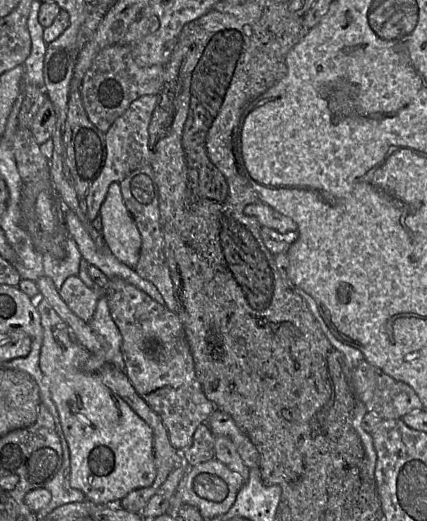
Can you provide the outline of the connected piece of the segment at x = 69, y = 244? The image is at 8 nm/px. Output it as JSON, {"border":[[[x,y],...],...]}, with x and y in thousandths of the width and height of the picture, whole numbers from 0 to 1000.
{"border":[[[157,455],[152,463],[155,491],[150,497],[133,497],[115,486],[98,488],[98,507],[103,528],[115,532],[133,557],[148,541],[169,528],[185,524],[187,501],[192,489],[178,470],[178,464]]]}

